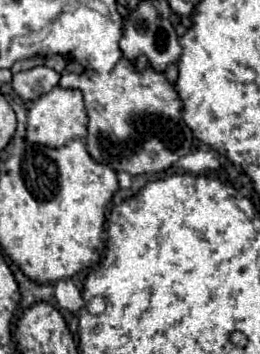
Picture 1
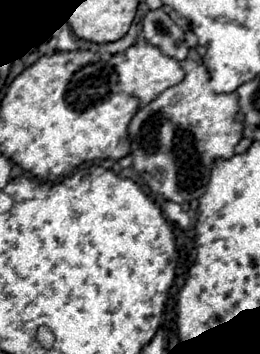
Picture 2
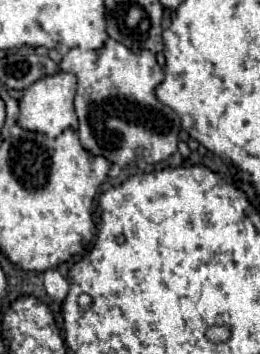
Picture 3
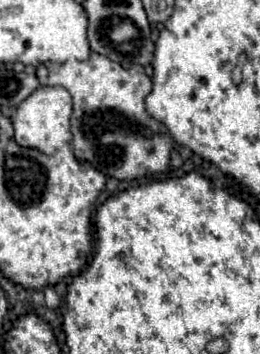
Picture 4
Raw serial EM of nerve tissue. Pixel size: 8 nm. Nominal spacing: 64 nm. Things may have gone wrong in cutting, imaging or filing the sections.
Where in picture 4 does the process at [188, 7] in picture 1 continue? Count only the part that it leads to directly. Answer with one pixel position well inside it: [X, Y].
[158, 0]

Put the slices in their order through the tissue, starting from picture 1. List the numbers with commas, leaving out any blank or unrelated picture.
1, 2, 3, 4

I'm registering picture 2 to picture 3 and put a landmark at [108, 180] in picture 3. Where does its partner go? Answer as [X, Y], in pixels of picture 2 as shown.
[116, 160]

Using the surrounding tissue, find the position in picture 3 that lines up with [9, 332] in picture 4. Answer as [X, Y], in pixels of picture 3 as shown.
[7, 312]

